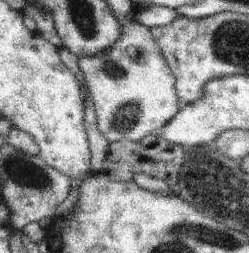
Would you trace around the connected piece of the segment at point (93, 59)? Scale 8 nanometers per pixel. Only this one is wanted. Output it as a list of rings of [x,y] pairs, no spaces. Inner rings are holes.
[[[129,20],[109,49],[95,56],[78,57],[78,66],[93,100],[98,128],[110,143],[123,139],[139,142],[157,133],[179,112],[173,73],[151,29],[140,22]]]

